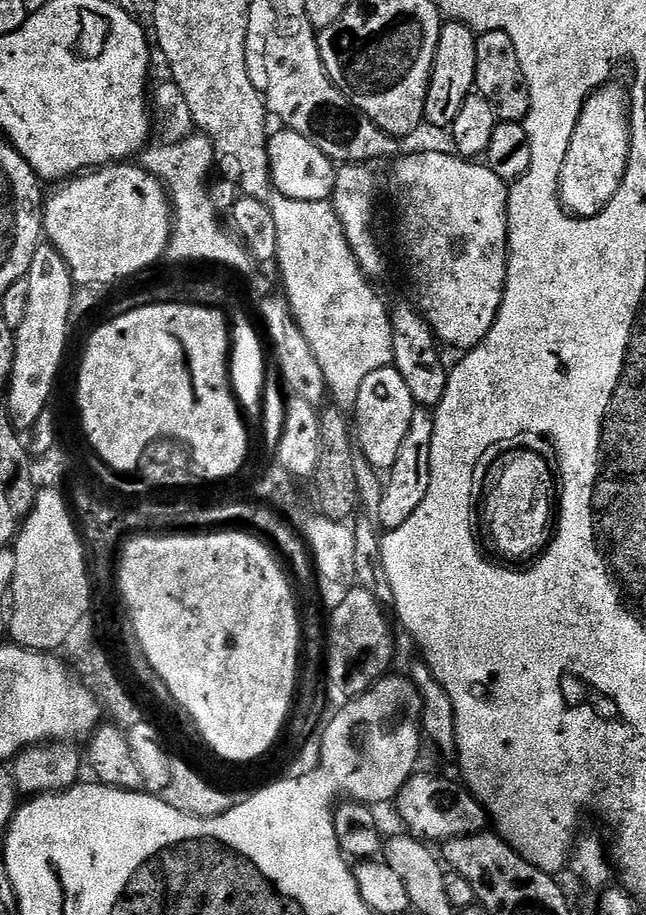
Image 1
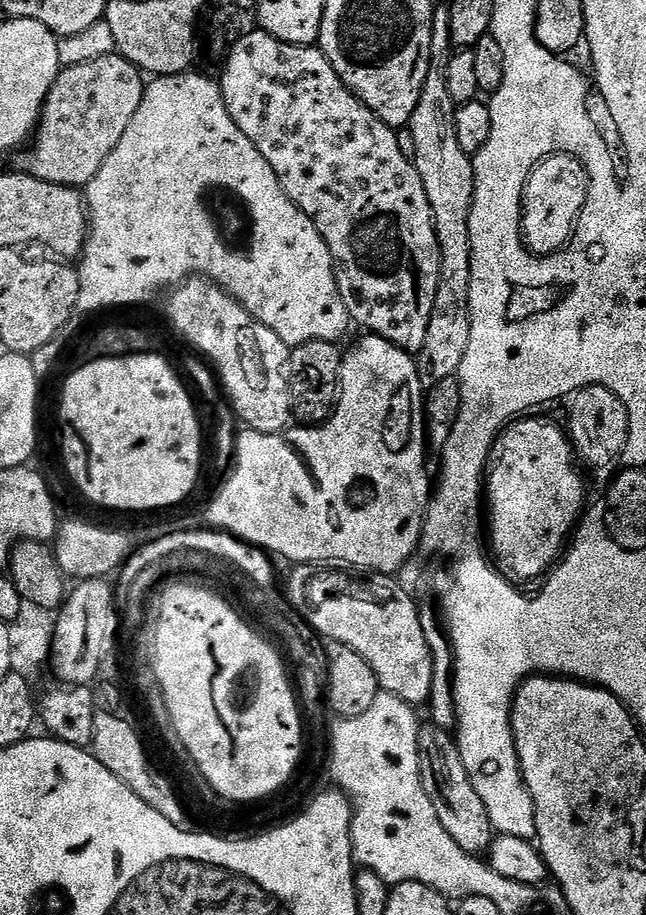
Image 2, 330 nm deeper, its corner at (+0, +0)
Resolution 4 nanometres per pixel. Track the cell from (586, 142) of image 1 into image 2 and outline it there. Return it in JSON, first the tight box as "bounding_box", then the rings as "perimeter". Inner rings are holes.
{"bounding_box":[520,156,590,256],"perimeter":[[[550,156],[541,167],[536,168],[524,184],[524,203],[520,217],[520,231],[524,237],[525,245],[534,256],[553,256],[561,248],[568,247],[572,233],[576,230],[576,223],[580,221],[582,210],[586,206],[588,185],[590,181],[586,170],[574,156]]]}

